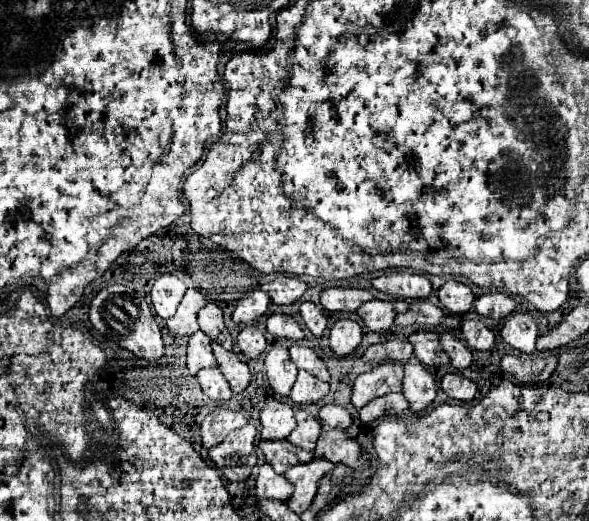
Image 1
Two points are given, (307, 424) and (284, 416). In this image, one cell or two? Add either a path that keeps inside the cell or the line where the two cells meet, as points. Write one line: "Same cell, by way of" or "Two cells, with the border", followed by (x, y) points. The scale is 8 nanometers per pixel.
Two cells, with the border (288, 439), (288, 436), (290, 436), (290, 434), (296, 429), (297, 426), (297, 422), (295, 419), (295, 408)

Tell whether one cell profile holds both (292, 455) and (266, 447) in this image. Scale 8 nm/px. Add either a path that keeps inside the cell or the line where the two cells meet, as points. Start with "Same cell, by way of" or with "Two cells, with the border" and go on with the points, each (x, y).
Same cell, by way of (282, 450)

